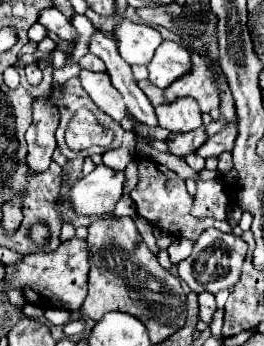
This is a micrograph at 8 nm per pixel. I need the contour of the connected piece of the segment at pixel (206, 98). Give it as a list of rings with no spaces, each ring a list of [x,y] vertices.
[[[191,52],[191,70],[177,78],[169,88],[157,88],[149,80],[141,80],[139,88],[149,96],[153,106],[167,104],[179,96],[193,96],[199,102],[201,112],[211,112],[219,106],[219,92],[211,80],[207,64],[197,52]]]

